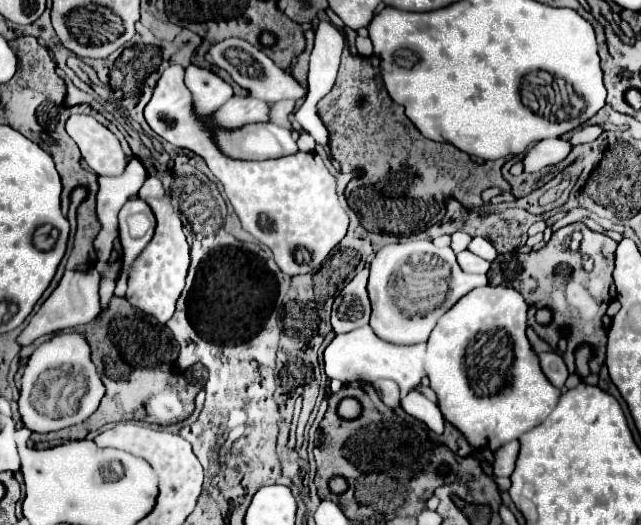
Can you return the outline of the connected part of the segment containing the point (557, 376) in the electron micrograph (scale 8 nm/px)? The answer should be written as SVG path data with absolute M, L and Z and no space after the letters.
M540 353L538 359L540 359L540 369L542 369L542 373L546 375L546 379L548 379L554 387L562 389L566 377L568 377L568 369L566 369L562 357L556 355L556 353Z

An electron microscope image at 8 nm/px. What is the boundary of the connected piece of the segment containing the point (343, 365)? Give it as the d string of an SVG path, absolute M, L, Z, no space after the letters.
M364 325L332 339L332 343L324 349L324 371L328 377L346 383L392 379L404 393L408 393L422 383L422 377L426 377L426 343L394 345L376 337L372 327Z

